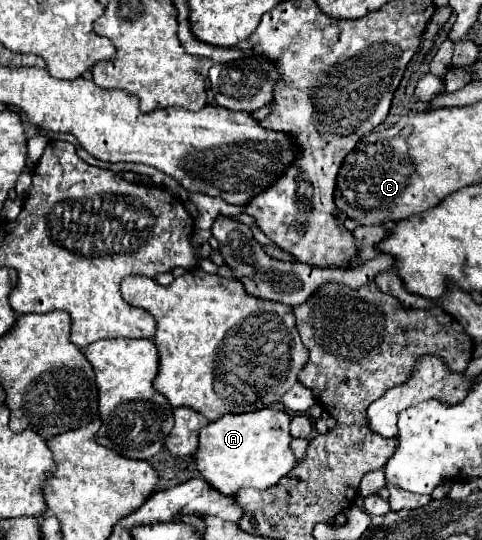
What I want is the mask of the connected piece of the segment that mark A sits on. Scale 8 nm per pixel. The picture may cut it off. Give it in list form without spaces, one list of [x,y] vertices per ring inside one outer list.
[[[260,409],[240,415],[222,415],[200,431],[202,447],[196,449],[200,475],[222,495],[236,495],[242,487],[268,489],[276,485],[296,465],[290,449],[290,415],[280,409]]]

